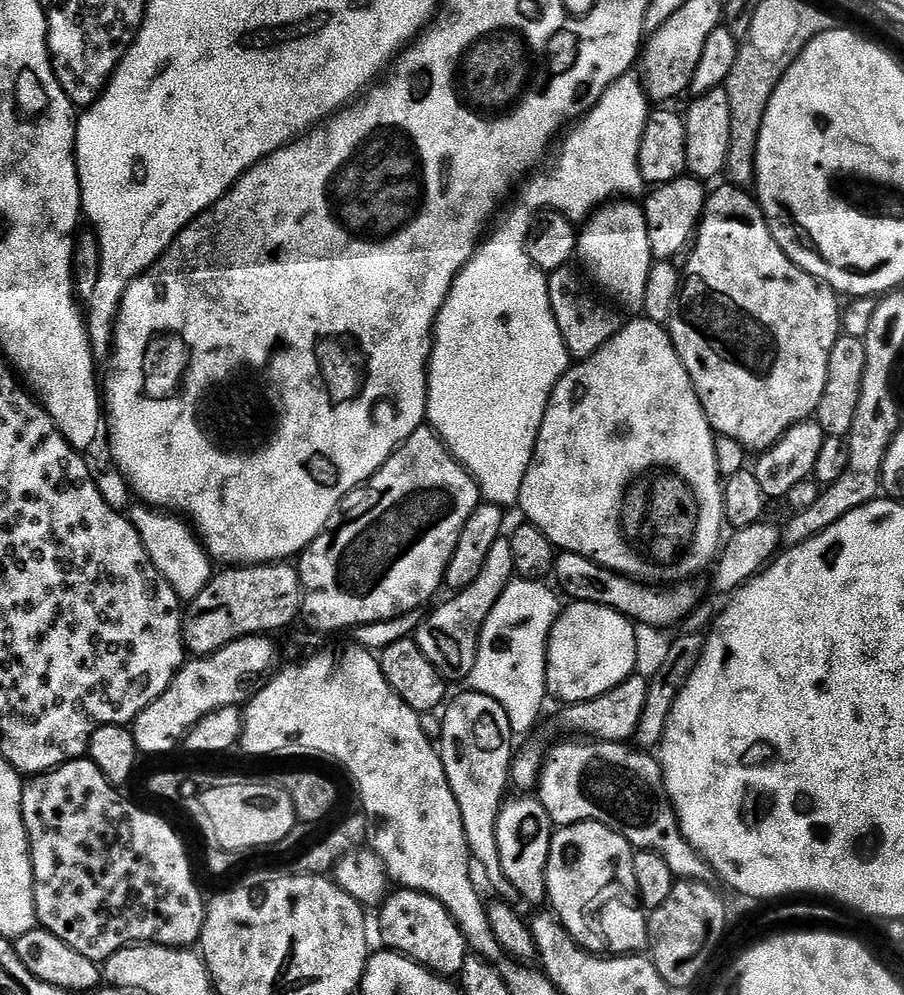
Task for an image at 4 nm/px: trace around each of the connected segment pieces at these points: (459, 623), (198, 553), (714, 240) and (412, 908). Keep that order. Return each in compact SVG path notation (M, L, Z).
M501 538L494 542L485 564L482 565L482 574L470 582L470 586L459 589L445 604L440 604L429 616L421 619L420 627L414 633L414 639L430 658L430 662L436 667L445 681L467 681L468 675L474 670L476 652L480 648L480 631L484 629L486 618L490 610L494 610L494 602L504 592L504 588L513 579L512 555L507 539Z
M136 502L132 509L127 509L126 515L138 530L142 546L146 546L146 554L150 554L150 562L154 562L162 578L170 582L174 594L178 594L180 601L191 602L194 598L198 598L198 594L206 590L214 575L213 557L209 556L201 537L189 525L188 529L179 515L169 514L143 502Z
M723 186L716 193L707 197L704 214L700 217L698 235L691 249L692 257L688 260L688 269L682 272L682 287L676 308L672 311L672 319L666 327L672 334L672 341L686 366L692 379L694 390L700 399L702 410L706 414L708 424L716 436L734 438L742 442L749 453L759 454L767 448L773 448L795 424L802 424L815 413L818 402L822 402L822 390L826 390L826 366L830 358L830 350L834 350L834 342L842 335L842 305L841 297L828 284L811 276L792 261L778 246L768 228L768 219L759 203L751 195L748 196L743 187Z
M396 890L384 901L378 915L380 936L384 939L385 949L401 952L445 978L452 978L460 973L465 958L470 955L468 941L464 939L464 931L442 902L424 892Z

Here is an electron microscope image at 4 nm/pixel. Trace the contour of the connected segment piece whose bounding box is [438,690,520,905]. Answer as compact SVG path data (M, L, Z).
M465 690L461 696L454 696L451 697L452 705L450 700L443 709L444 725L440 728L438 751L444 763L446 778L450 782L450 790L454 790L458 810L462 810L468 851L473 861L479 867L480 864L484 867L493 890L500 895L497 897L505 904L515 905L520 900L520 895L518 890L514 890L514 886L510 886L502 870L496 837L498 814L506 799L504 791L510 788L510 773L514 759L514 733L510 726L510 718L506 718L506 710L502 710L502 706L494 702L494 698L481 692Z

